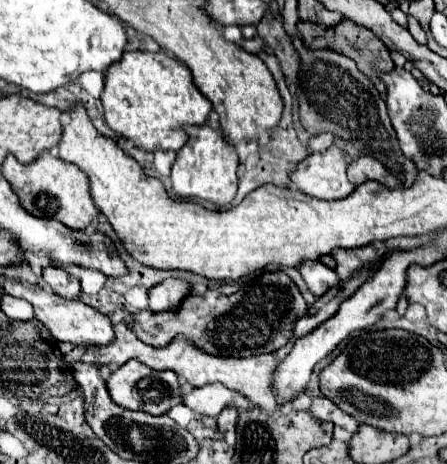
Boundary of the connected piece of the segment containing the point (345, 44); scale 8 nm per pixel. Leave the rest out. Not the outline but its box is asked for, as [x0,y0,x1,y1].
[297,17,395,93]

